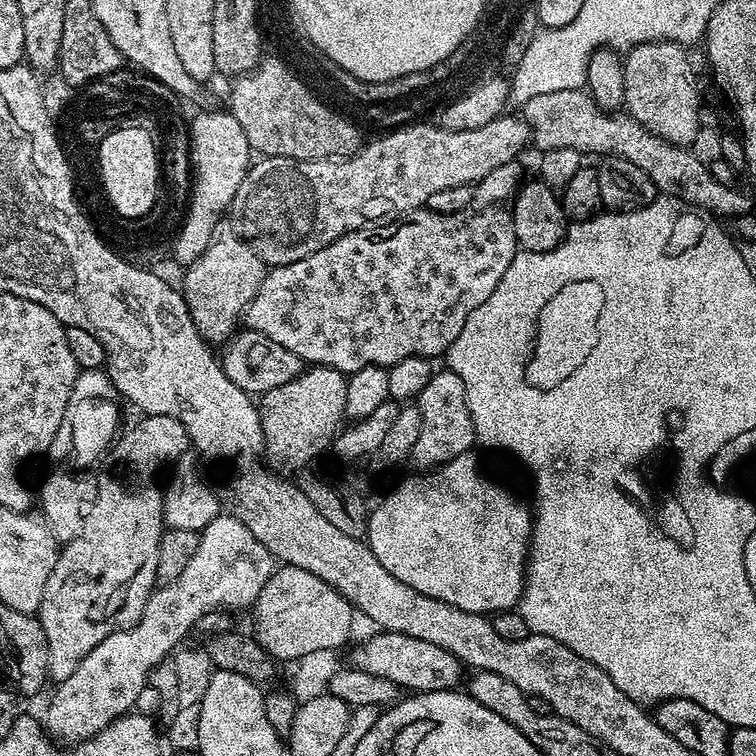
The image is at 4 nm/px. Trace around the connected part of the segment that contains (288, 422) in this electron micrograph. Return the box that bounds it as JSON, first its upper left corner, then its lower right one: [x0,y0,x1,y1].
[258,366,347,470]

